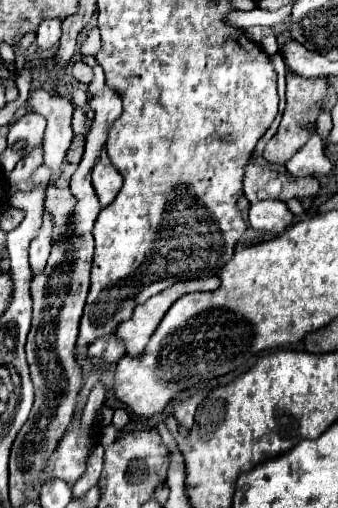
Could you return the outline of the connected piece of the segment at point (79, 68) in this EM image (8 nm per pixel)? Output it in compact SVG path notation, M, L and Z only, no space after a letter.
M84 61L70 63L70 69L72 69L72 75L74 75L76 81L82 81L82 83L90 83L92 81L92 67L88 67Z

